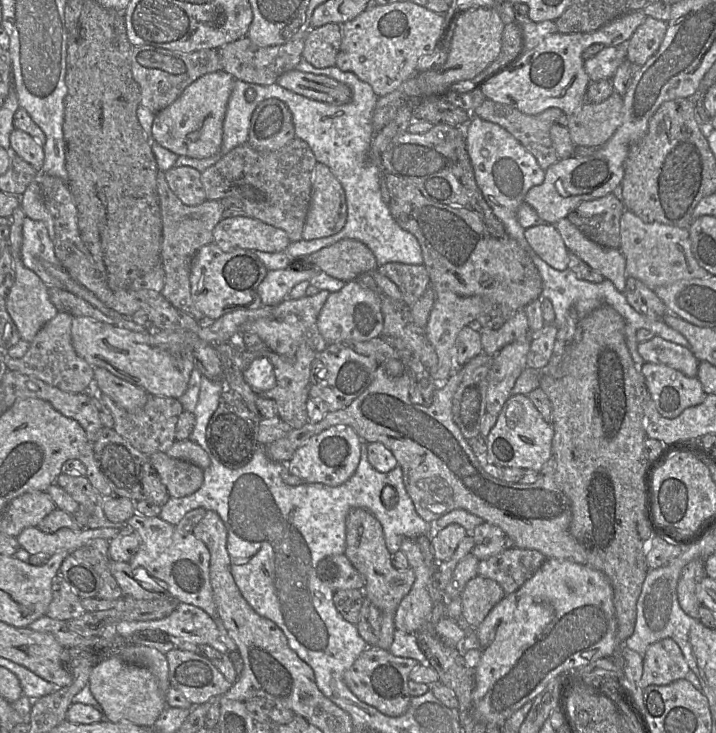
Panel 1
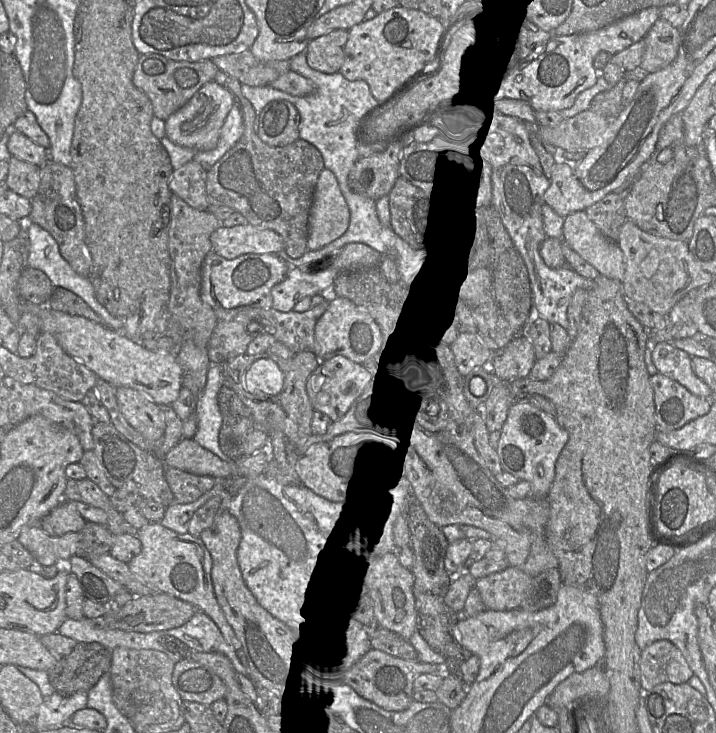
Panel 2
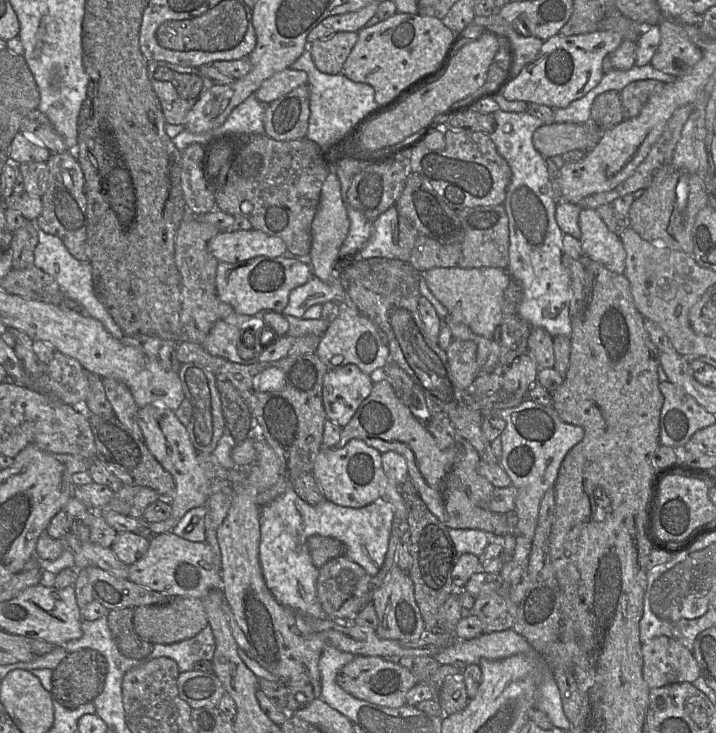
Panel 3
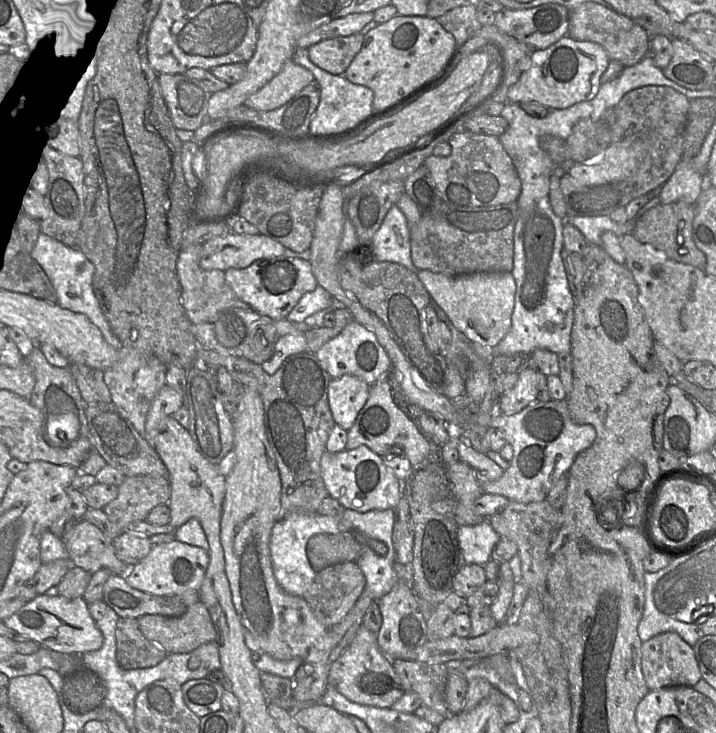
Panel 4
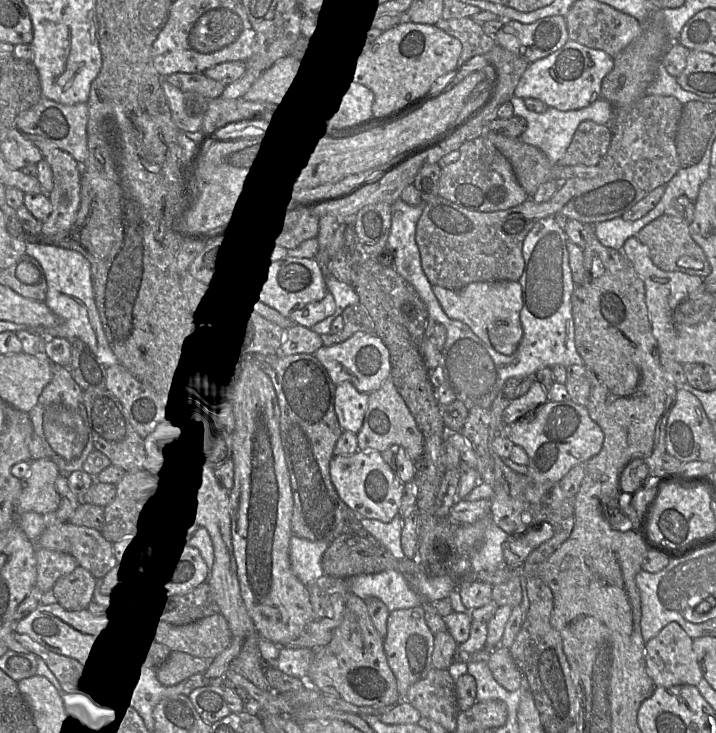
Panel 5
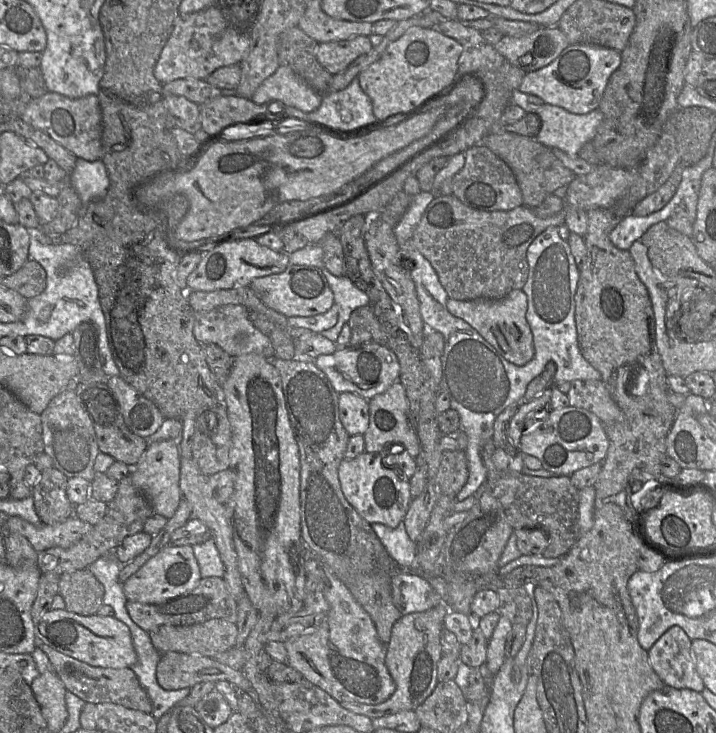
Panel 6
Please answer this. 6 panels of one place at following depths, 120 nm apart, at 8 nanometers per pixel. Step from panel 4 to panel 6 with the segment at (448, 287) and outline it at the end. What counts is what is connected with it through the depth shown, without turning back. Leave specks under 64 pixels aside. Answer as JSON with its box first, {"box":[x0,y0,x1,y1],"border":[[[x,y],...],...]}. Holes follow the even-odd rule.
{"box":[447,289,534,366],"border":[[[521,289],[512,290],[503,299],[455,300],[448,298],[447,310],[471,325],[507,361],[523,366],[534,356],[533,335],[526,320],[527,297]]]}

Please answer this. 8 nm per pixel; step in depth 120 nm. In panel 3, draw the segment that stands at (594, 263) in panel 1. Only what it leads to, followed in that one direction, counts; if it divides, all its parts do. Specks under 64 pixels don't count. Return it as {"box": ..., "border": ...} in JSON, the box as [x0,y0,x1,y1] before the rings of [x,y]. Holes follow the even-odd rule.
{"box":[579,208,626,274],"border":[[[582,208],[579,213],[579,242],[587,256],[610,271],[624,274],[626,252],[620,240],[606,226],[596,210]]]}

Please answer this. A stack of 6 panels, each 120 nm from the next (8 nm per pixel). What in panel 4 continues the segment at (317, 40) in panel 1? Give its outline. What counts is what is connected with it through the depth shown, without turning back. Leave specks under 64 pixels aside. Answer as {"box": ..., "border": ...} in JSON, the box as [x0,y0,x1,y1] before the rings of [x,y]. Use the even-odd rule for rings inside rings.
{"box":[308,36,364,75],"border":[[[351,36],[322,40],[308,48],[308,56],[316,66],[333,75],[344,75],[361,50],[364,36]]]}

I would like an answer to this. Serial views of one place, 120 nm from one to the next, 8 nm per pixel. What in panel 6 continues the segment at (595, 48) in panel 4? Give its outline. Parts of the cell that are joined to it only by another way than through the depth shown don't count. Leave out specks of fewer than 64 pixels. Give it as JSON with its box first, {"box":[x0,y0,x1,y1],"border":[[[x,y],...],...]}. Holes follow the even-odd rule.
{"box":[518,44,621,114],"border":[[[570,44],[549,65],[525,74],[518,90],[526,94],[536,95],[544,103],[558,106],[574,114],[587,114],[600,105],[605,87],[610,76],[621,63],[621,51],[594,45]]]}

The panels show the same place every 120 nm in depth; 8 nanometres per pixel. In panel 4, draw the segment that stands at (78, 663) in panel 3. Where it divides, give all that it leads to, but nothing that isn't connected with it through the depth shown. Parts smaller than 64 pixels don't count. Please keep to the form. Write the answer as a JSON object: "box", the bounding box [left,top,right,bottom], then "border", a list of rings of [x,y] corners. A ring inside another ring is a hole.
{"box":[61,666,106,714],"border":[[[86,666],[62,677],[61,699],[75,714],[84,714],[103,706],[106,682]]]}

